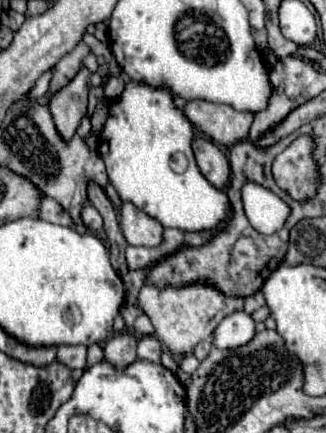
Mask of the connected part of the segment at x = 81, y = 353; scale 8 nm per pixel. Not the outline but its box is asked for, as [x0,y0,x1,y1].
[57,345,87,369]

